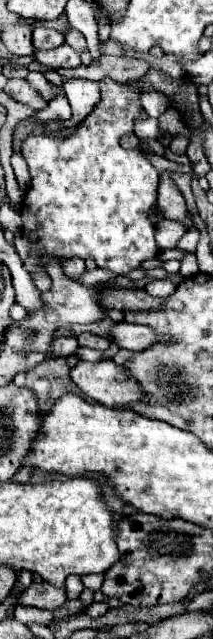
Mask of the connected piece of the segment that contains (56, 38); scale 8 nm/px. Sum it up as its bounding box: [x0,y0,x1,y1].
[32,26,64,50]

